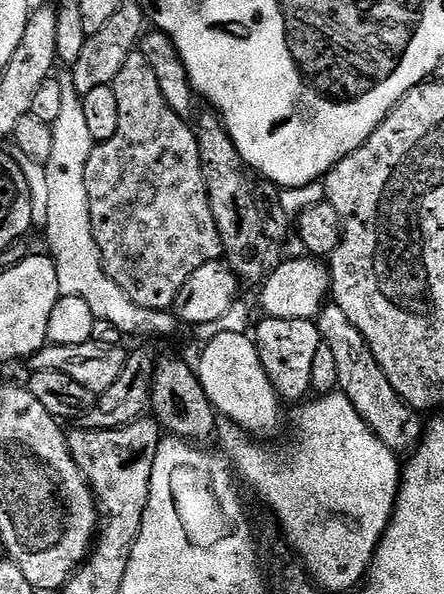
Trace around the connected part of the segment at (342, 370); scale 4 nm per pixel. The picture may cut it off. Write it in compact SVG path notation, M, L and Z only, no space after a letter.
M327 304L319 314L317 325L322 345L330 348L335 357L339 390L349 400L349 404L357 408L361 420L365 420L365 424L375 433L377 440L381 440L381 444L385 444L385 448L392 450L396 456L414 451L423 438L424 419L419 419L422 418L420 411L405 404L405 400L401 400L401 396L393 392L393 384L389 384L385 372L381 372L381 364L377 364L373 352L365 344L361 332L353 328L349 316L345 316L345 312L341 312L339 306Z

